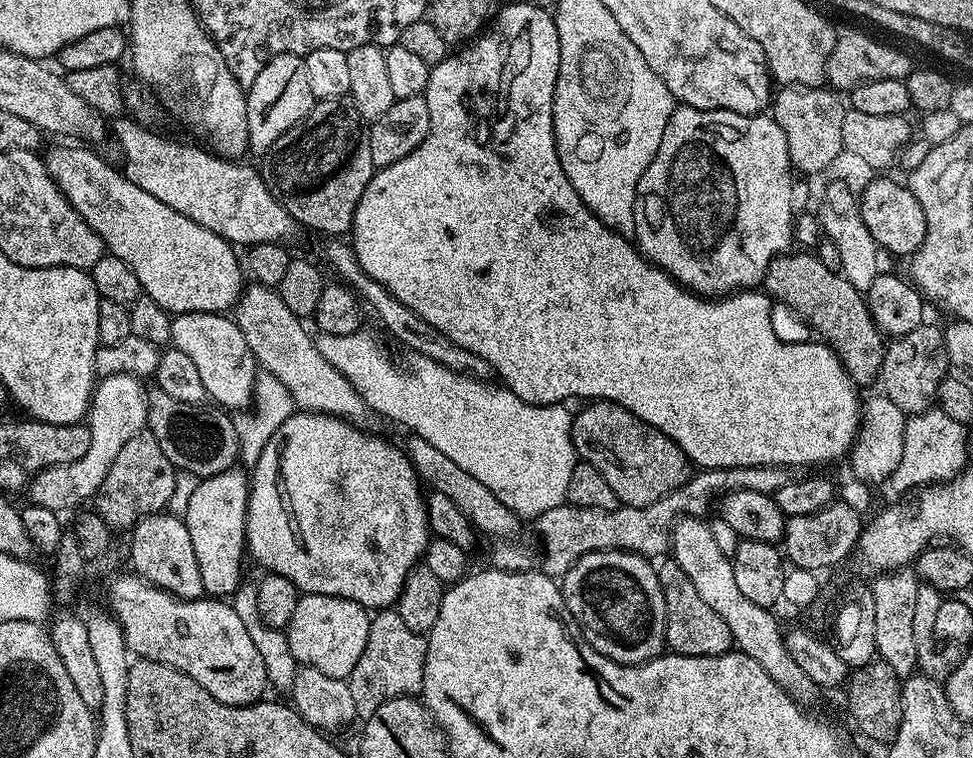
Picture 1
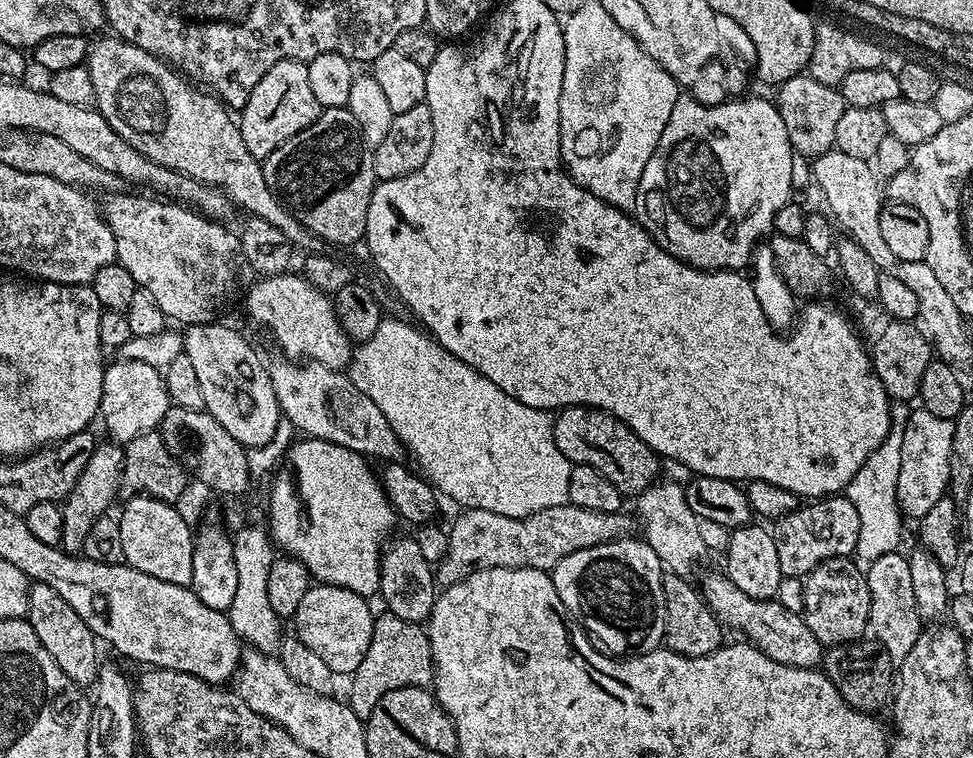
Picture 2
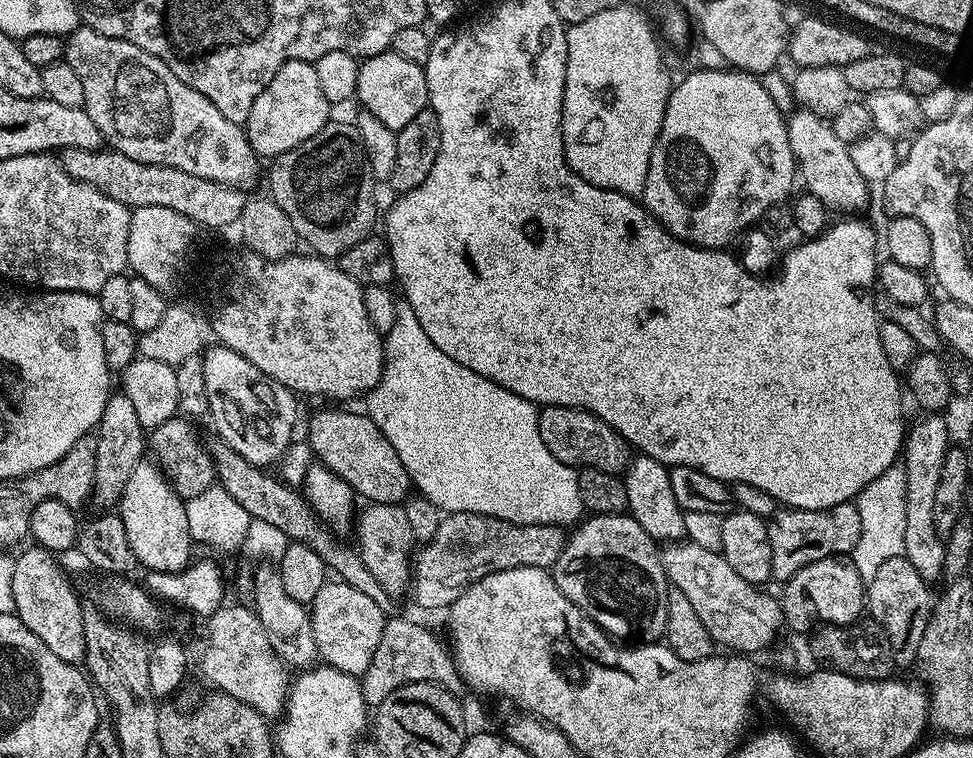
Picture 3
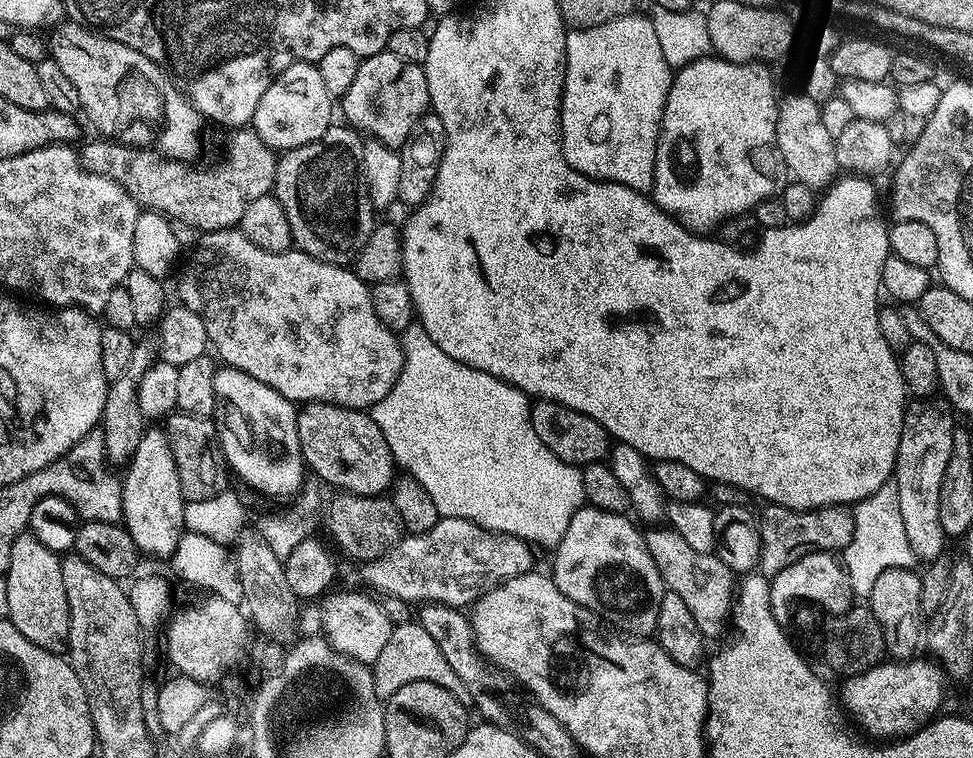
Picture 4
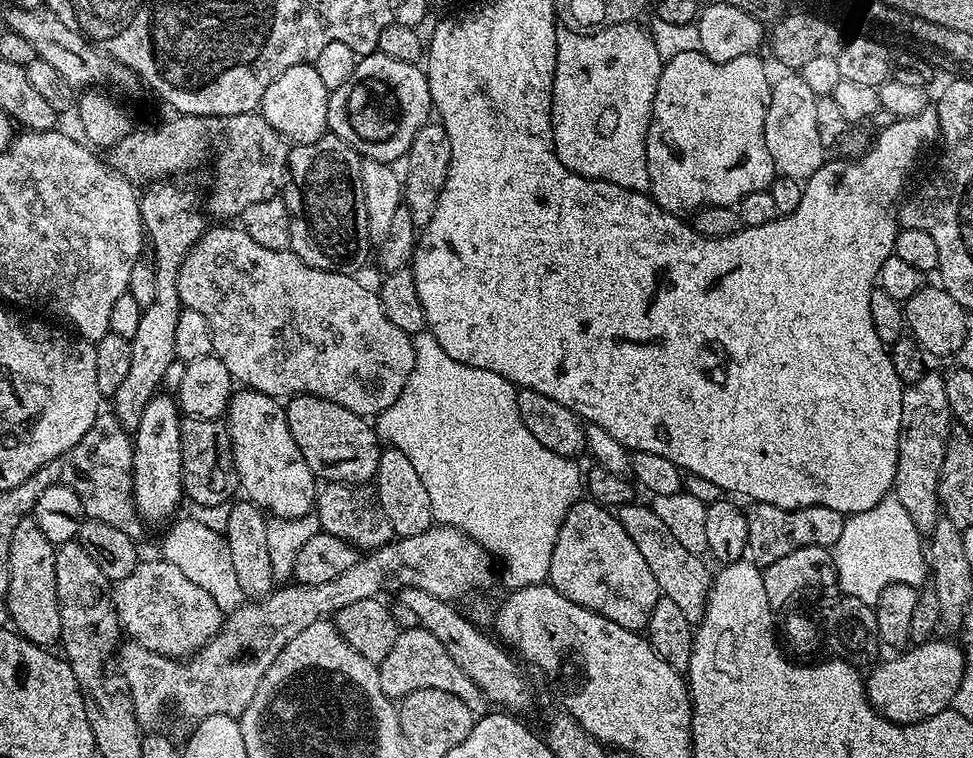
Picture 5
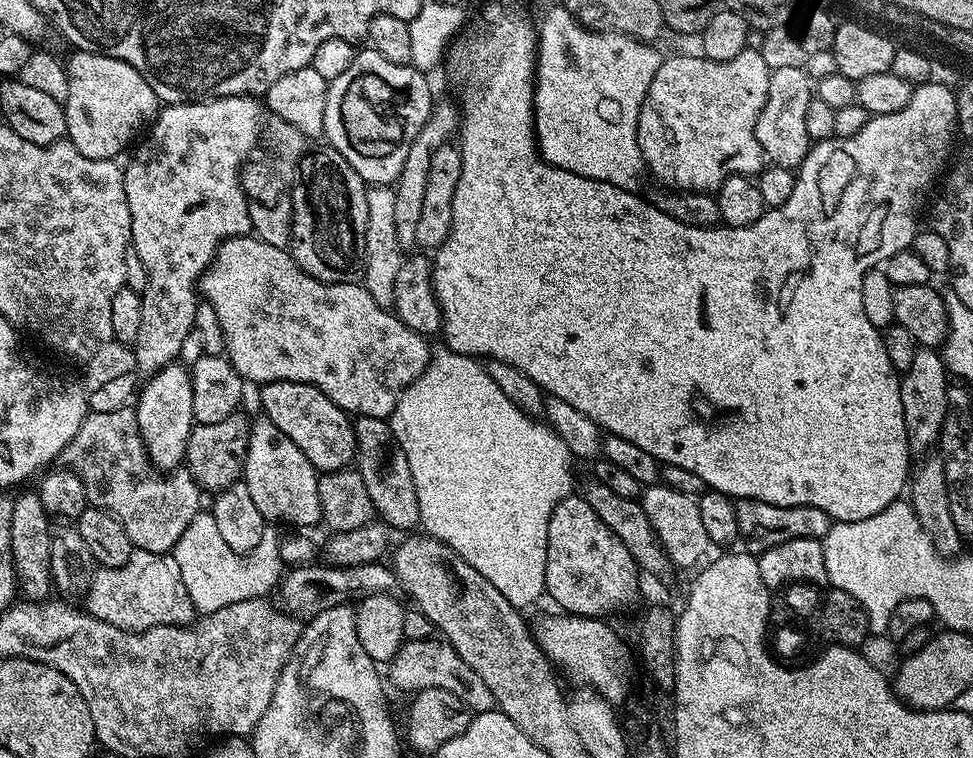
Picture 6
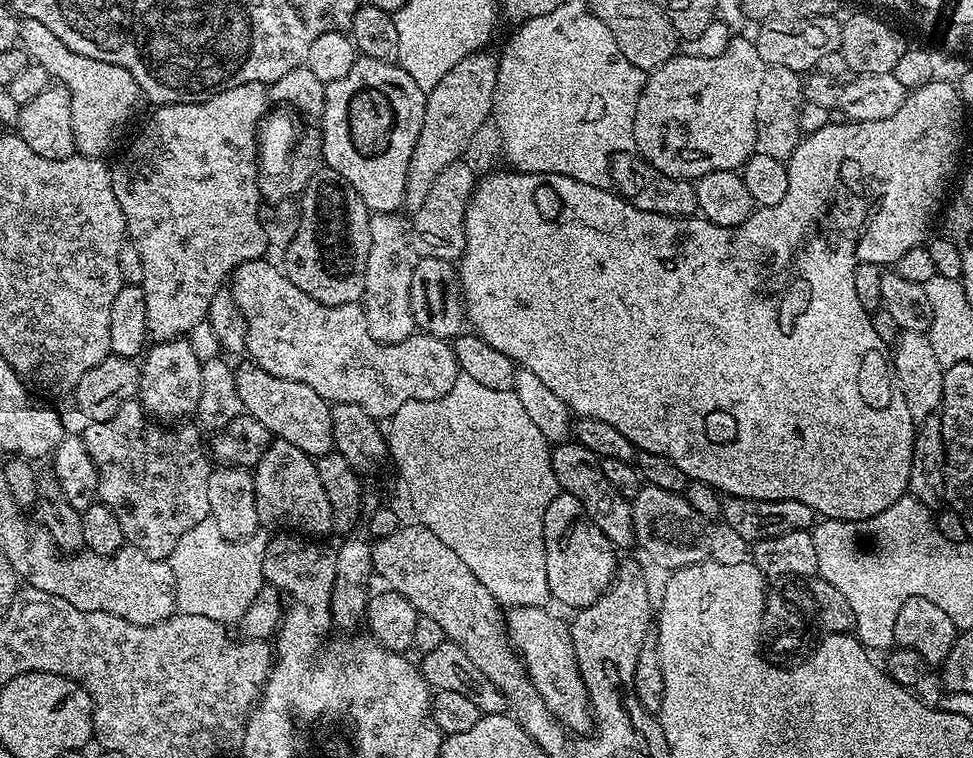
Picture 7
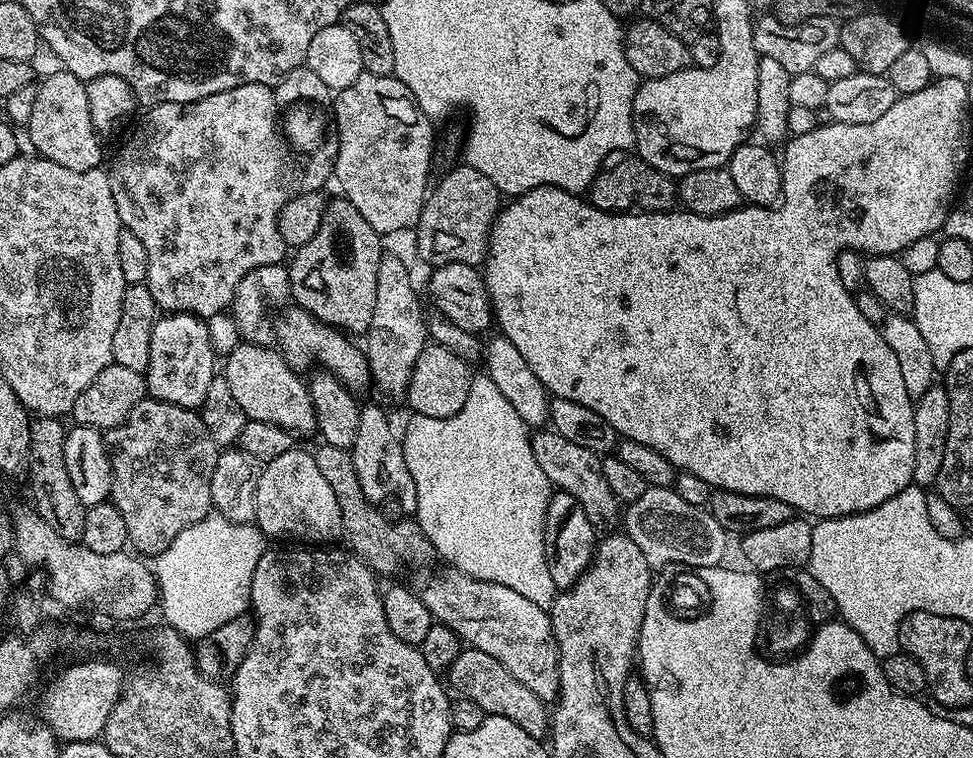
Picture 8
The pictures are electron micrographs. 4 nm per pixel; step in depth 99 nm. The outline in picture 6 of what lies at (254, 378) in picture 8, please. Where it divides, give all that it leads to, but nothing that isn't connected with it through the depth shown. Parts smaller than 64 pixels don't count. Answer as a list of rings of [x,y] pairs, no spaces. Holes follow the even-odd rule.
[[[270,382],[259,389],[263,415],[314,465],[317,473],[347,468],[356,459],[356,435],[349,413],[341,410],[322,390],[302,382]]]

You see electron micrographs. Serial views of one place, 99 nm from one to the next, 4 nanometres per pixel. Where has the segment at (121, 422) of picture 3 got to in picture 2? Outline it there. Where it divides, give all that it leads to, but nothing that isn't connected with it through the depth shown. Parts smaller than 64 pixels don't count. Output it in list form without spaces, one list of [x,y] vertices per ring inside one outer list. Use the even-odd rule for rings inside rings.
[[[115,442],[97,443],[94,454],[90,454],[90,462],[86,462],[86,470],[74,482],[74,490],[62,502],[62,538],[60,544],[65,552],[83,553],[86,546],[86,534],[90,534],[90,526],[98,522],[98,518],[109,515],[116,495],[121,495],[120,479],[124,473],[124,450]]]

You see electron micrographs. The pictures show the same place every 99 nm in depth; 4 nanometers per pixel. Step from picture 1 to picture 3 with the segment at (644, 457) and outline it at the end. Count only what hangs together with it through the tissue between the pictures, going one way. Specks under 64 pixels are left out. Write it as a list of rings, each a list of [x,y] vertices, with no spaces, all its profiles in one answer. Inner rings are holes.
[[[549,404],[539,409],[538,434],[542,434],[542,442],[558,458],[558,462],[571,464],[573,468],[597,468],[617,474],[628,467],[630,446],[602,418],[584,408],[567,408],[557,404]]]

